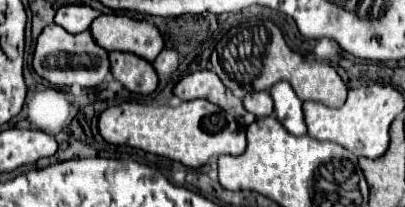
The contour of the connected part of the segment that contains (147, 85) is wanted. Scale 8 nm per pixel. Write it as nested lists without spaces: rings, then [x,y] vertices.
[[[111,51],[109,63],[111,63],[113,77],[127,91],[141,93],[141,95],[149,95],[155,91],[159,77],[155,75],[155,71],[151,71],[151,63],[147,63],[145,59],[121,51]]]

